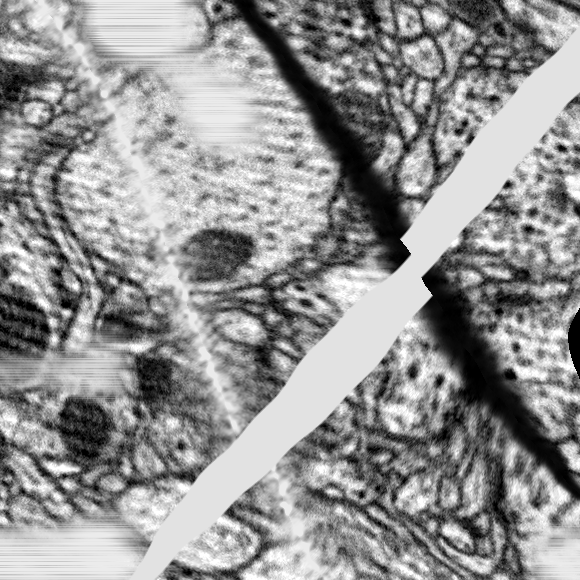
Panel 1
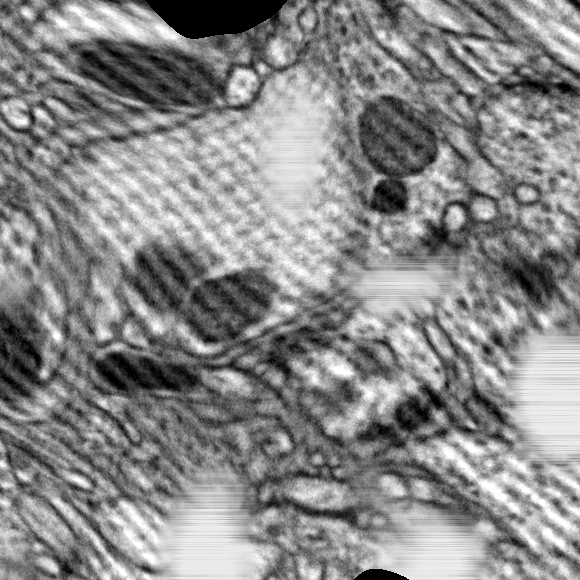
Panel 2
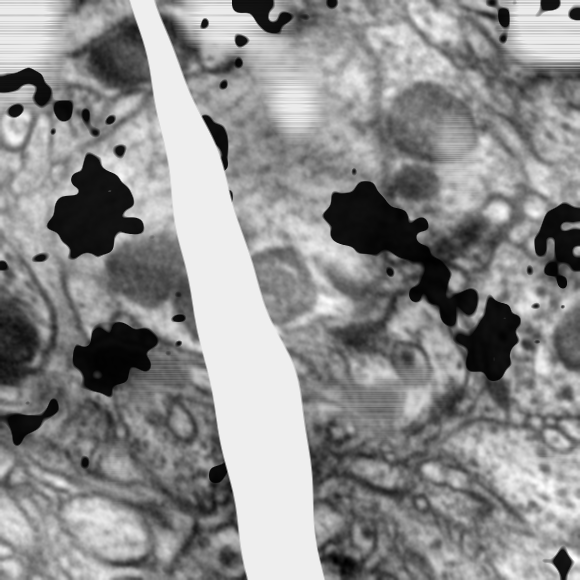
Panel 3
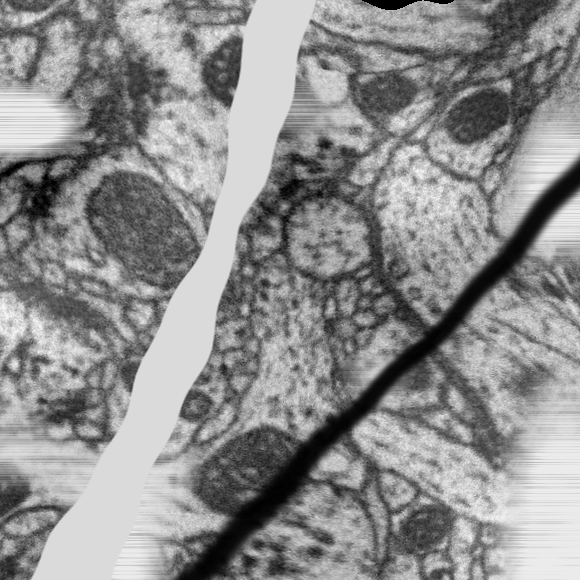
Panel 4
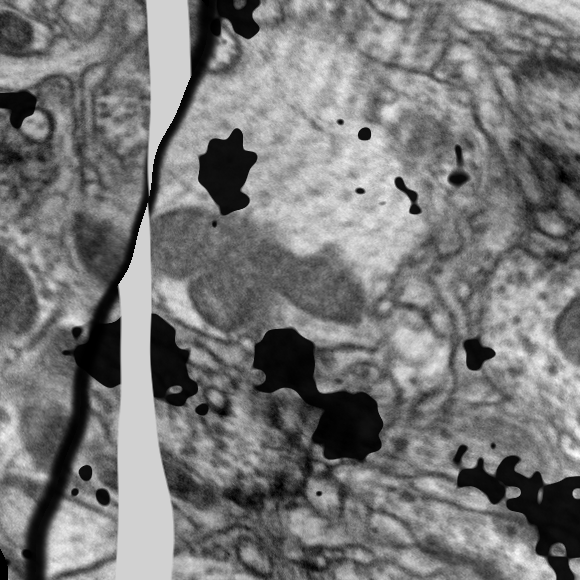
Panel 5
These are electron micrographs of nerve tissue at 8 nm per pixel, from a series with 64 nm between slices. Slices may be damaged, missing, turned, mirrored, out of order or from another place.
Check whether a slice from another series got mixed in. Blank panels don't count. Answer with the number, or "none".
4

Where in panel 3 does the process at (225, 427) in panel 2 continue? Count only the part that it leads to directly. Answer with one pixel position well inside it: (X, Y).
(316, 414)

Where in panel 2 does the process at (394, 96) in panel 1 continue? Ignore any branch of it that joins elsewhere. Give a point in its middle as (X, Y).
(465, 143)

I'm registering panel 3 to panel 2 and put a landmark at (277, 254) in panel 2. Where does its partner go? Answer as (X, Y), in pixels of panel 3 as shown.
(299, 233)

